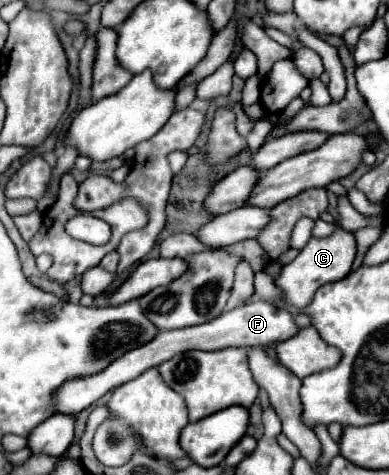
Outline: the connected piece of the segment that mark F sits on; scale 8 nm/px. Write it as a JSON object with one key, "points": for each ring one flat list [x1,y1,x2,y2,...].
{"points":[[252,300,252,302,248,302,240,308,224,312,222,316,214,318,212,322,206,322,206,324,200,324,200,326,194,326,194,328,158,332,154,336,154,340,126,352,126,356,114,360,104,372,66,382,54,394,56,412,78,414,84,408,92,406,96,400,100,400,106,392,122,386,124,382,134,380,136,376,140,376,148,368,154,368,154,366,170,360,178,352,186,352,186,350,222,350,222,348,228,348,228,346,268,346,272,342,284,342,284,340,296,336,298,332,300,332,300,328,296,326,294,316,288,310,276,308,276,306,272,306,268,302,262,302,262,300]]}

